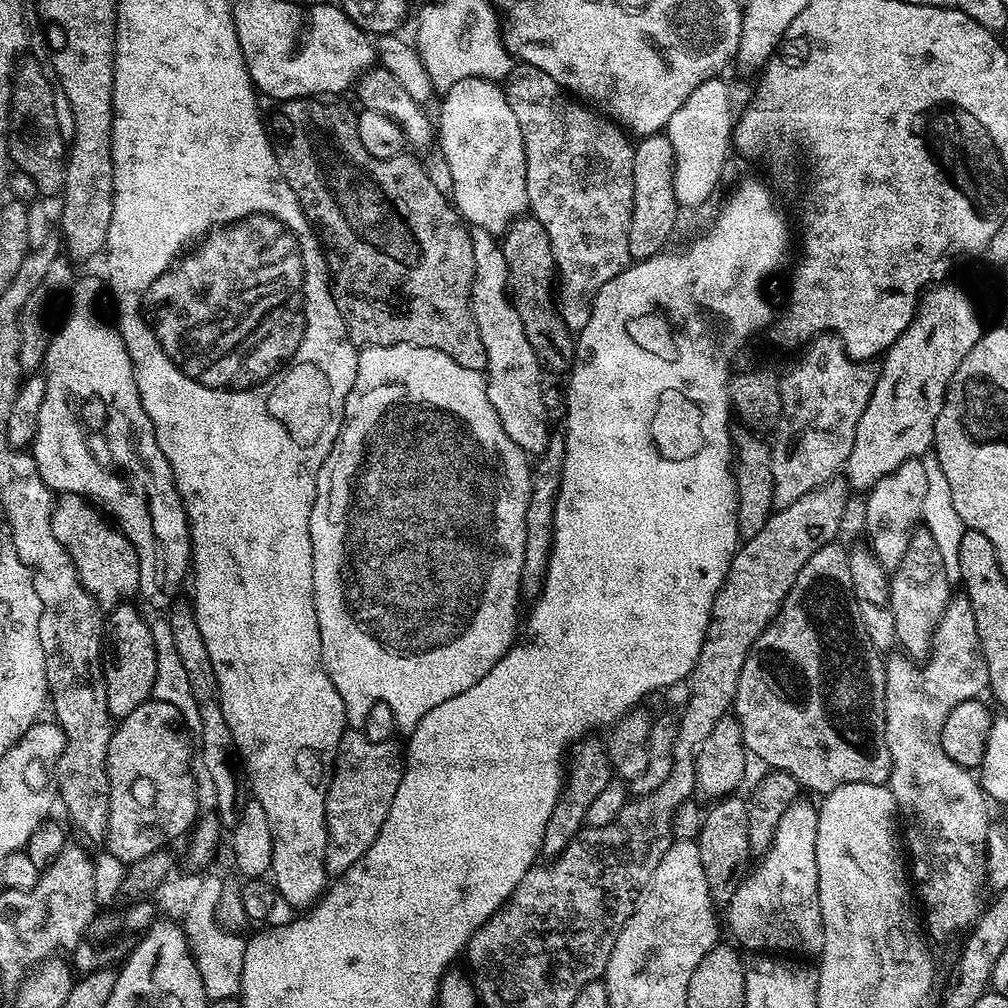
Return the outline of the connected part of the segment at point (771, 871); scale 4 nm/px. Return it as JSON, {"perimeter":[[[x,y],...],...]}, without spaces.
{"perimeter":[[[800,798],[790,805],[778,823],[772,845],[768,847],[763,856],[759,857],[757,864],[760,865],[757,868],[755,865],[749,871],[738,886],[734,898],[726,906],[727,931],[729,928],[736,935],[735,943],[741,949],[753,948],[753,953],[756,954],[791,954],[796,958],[819,957],[824,945],[824,927],[822,926],[822,910],[818,902],[818,886],[816,885],[818,870],[816,869],[815,839],[818,833],[818,818],[818,808],[815,803],[807,804],[804,798]]]}

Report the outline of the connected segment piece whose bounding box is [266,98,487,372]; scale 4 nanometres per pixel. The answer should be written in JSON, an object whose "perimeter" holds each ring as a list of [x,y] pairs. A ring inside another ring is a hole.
{"perimeter":[[[305,98],[303,100],[286,100],[277,103],[273,107],[276,109],[272,112],[272,120],[270,116],[266,127],[278,166],[282,170],[290,190],[294,190],[306,218],[311,222],[316,235],[320,238],[320,243],[324,249],[324,257],[328,259],[332,297],[346,322],[348,337],[350,337],[353,344],[360,348],[381,348],[382,346],[394,346],[395,344],[409,344],[419,348],[438,350],[442,354],[454,358],[454,362],[458,362],[458,366],[466,366],[466,370],[484,372],[487,366],[486,349],[482,346],[478,323],[475,322],[469,304],[475,270],[474,249],[471,246],[471,236],[468,233],[469,225],[464,217],[456,211],[451,199],[446,195],[445,189],[443,192],[428,177],[427,170],[414,157],[408,156],[412,154],[391,156],[389,160],[374,158],[374,154],[370,154],[366,150],[366,146],[362,146],[362,138],[358,134],[354,112],[336,103],[340,102],[332,98]]]}

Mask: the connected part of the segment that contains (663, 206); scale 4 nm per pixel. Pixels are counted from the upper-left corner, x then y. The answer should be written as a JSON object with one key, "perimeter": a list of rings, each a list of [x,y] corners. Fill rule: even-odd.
{"perimeter":[[[666,134],[643,137],[634,147],[634,210],[630,222],[630,254],[633,261],[645,260],[669,247],[668,239],[676,228],[676,219],[682,215],[674,194],[674,146]]]}

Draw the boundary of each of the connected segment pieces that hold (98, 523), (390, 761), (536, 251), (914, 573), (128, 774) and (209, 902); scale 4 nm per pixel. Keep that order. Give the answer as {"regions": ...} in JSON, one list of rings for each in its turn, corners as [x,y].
{"regions":[[[[61,495],[52,506],[52,529],[54,538],[58,538],[70,554],[82,586],[101,609],[111,610],[118,604],[131,601],[139,593],[140,563],[134,546],[84,497]]],[[[360,730],[345,731],[336,747],[336,765],[332,771],[330,790],[326,794],[326,826],[328,849],[324,865],[329,877],[342,875],[378,838],[386,814],[390,814],[390,802],[398,794],[398,782],[402,782],[405,757],[388,740],[371,740]]],[[[525,214],[508,227],[502,237],[502,247],[509,264],[511,305],[522,320],[530,346],[549,373],[567,373],[571,369],[572,361],[576,359],[576,342],[560,309],[556,307],[556,259],[550,246],[550,234],[546,234],[546,226],[542,226],[542,222],[538,222],[535,216]]],[[[926,530],[913,532],[910,538],[910,546],[906,546],[906,554],[902,554],[902,562],[891,573],[890,583],[892,585],[894,630],[896,631],[897,645],[913,661],[927,661],[928,657],[932,654],[932,643],[936,637],[936,628],[940,625],[942,614],[948,609],[948,601],[954,595],[954,588],[946,578],[946,566],[942,562],[942,554],[938,551],[938,546],[935,544],[934,538],[930,538],[930,534]]],[[[147,700],[134,714],[119,721],[113,727],[108,754],[109,774],[109,824],[103,843],[108,852],[124,866],[146,858],[160,849],[167,849],[171,840],[187,833],[198,819],[196,812],[196,776],[192,773],[194,752],[188,749],[188,740],[183,736],[186,727],[181,716],[167,702]]],[[[220,874],[202,876],[188,912],[182,919],[184,934],[188,937],[189,952],[195,958],[204,989],[211,1001],[233,999],[239,993],[247,946],[247,941],[239,933],[224,929],[216,919],[222,884],[223,877]]]]}

